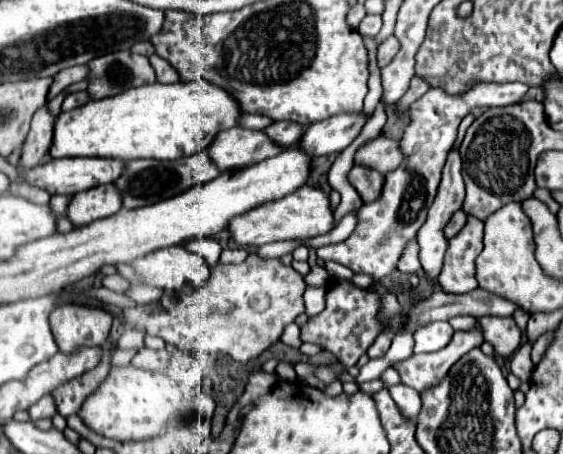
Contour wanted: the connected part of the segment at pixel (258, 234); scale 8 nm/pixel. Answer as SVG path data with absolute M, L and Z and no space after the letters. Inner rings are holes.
M302 186L294 194L288 194L276 202L262 204L262 206L250 210L248 214L234 218L228 226L236 244L240 244L244 248L248 248L248 246L258 248L258 246L268 244L268 242L306 240L306 238L314 238L320 234L328 234L334 228L336 228L336 220L334 220L330 196L324 190L314 188L314 186Z

